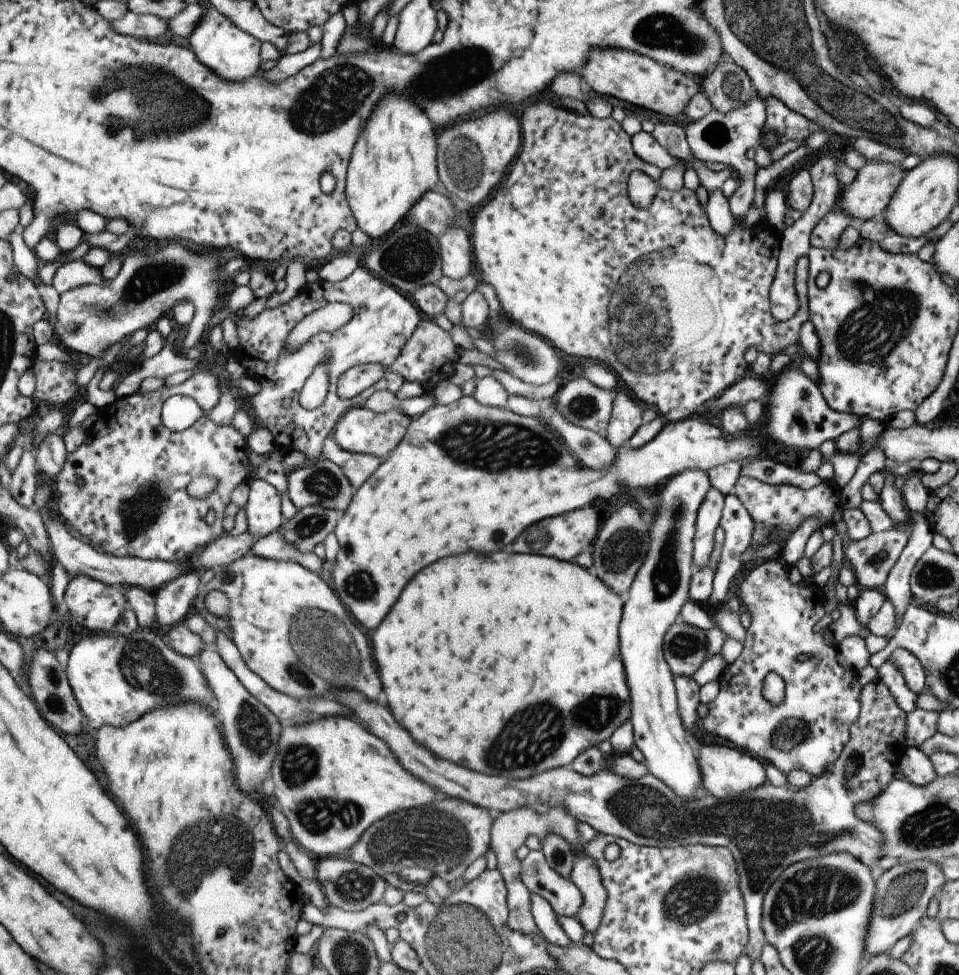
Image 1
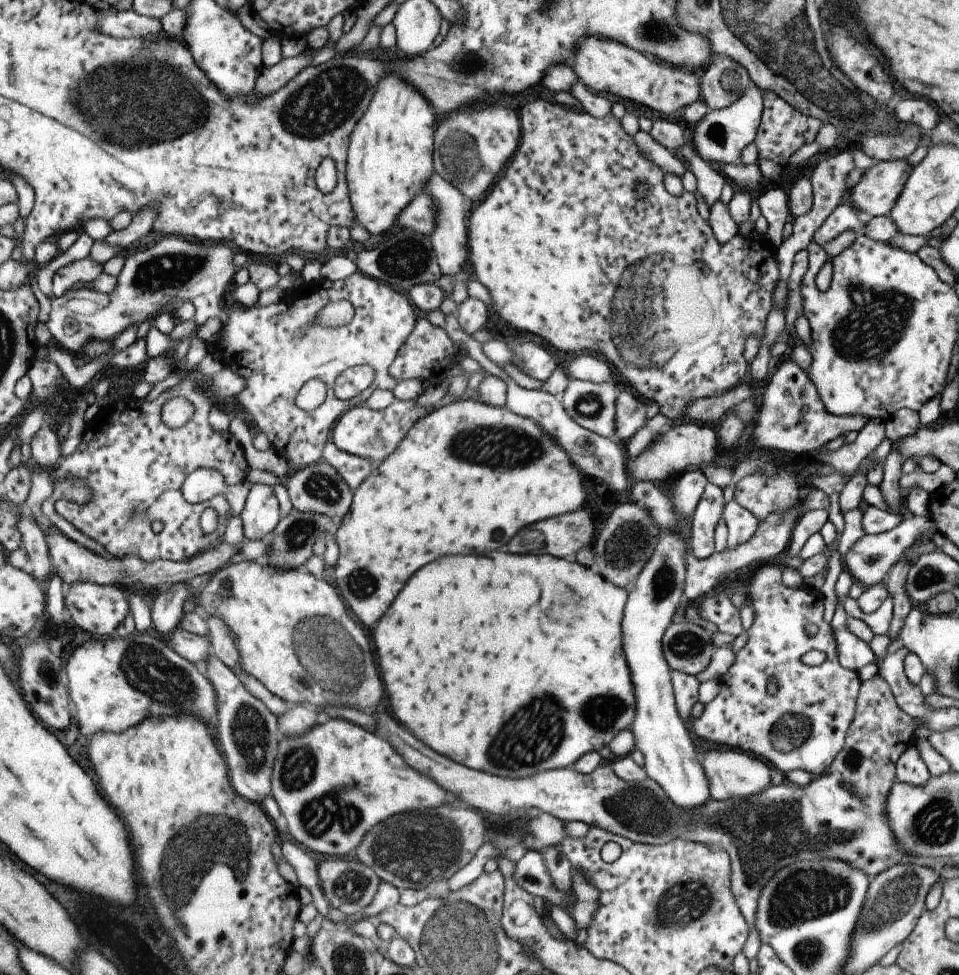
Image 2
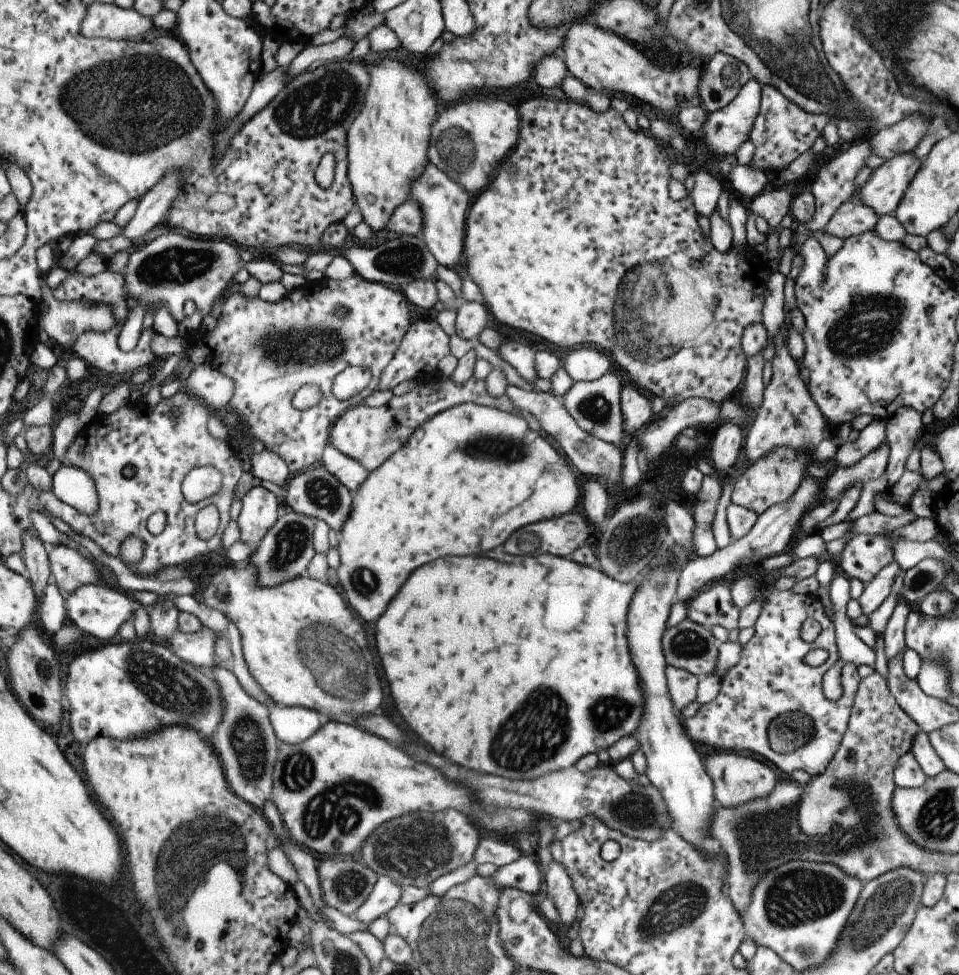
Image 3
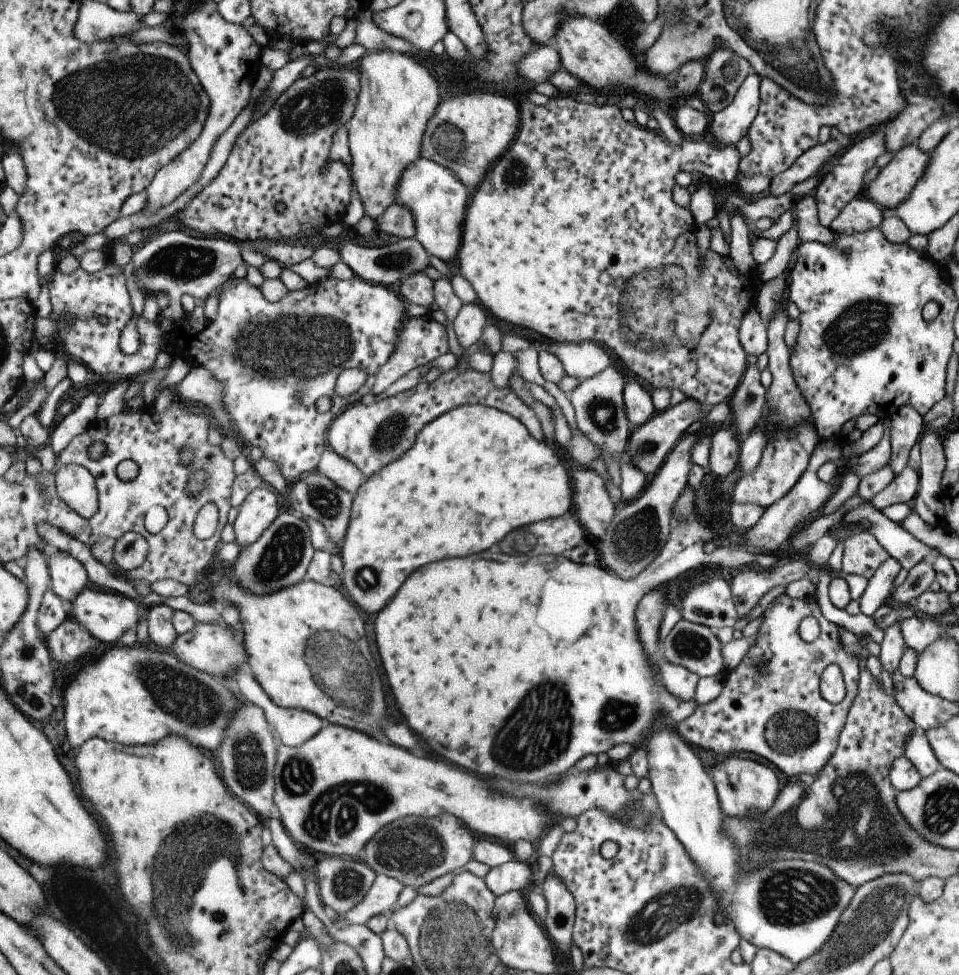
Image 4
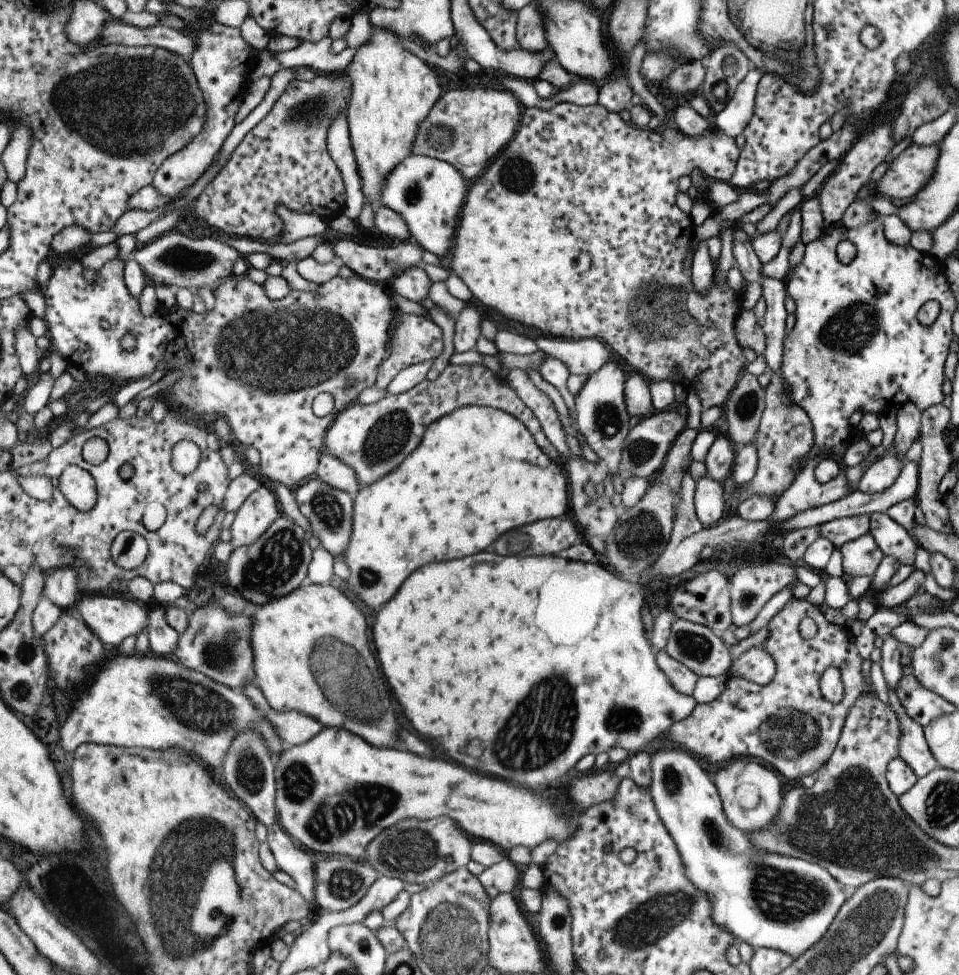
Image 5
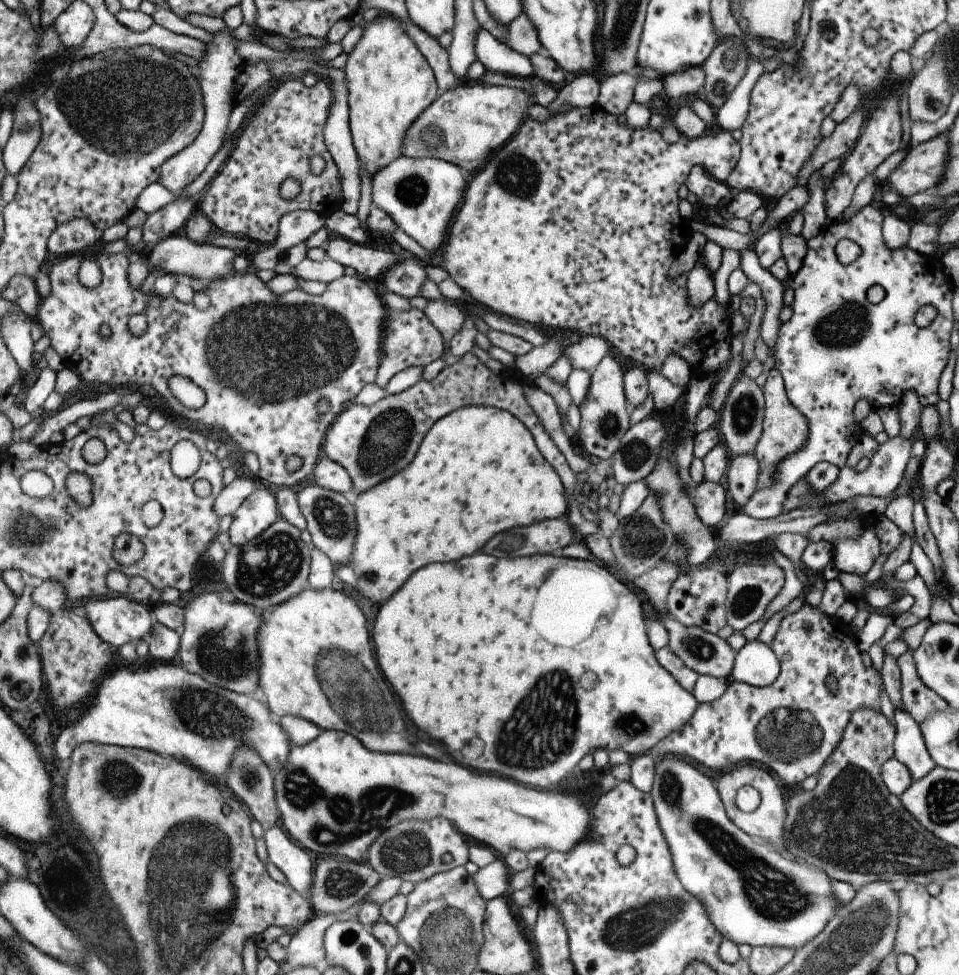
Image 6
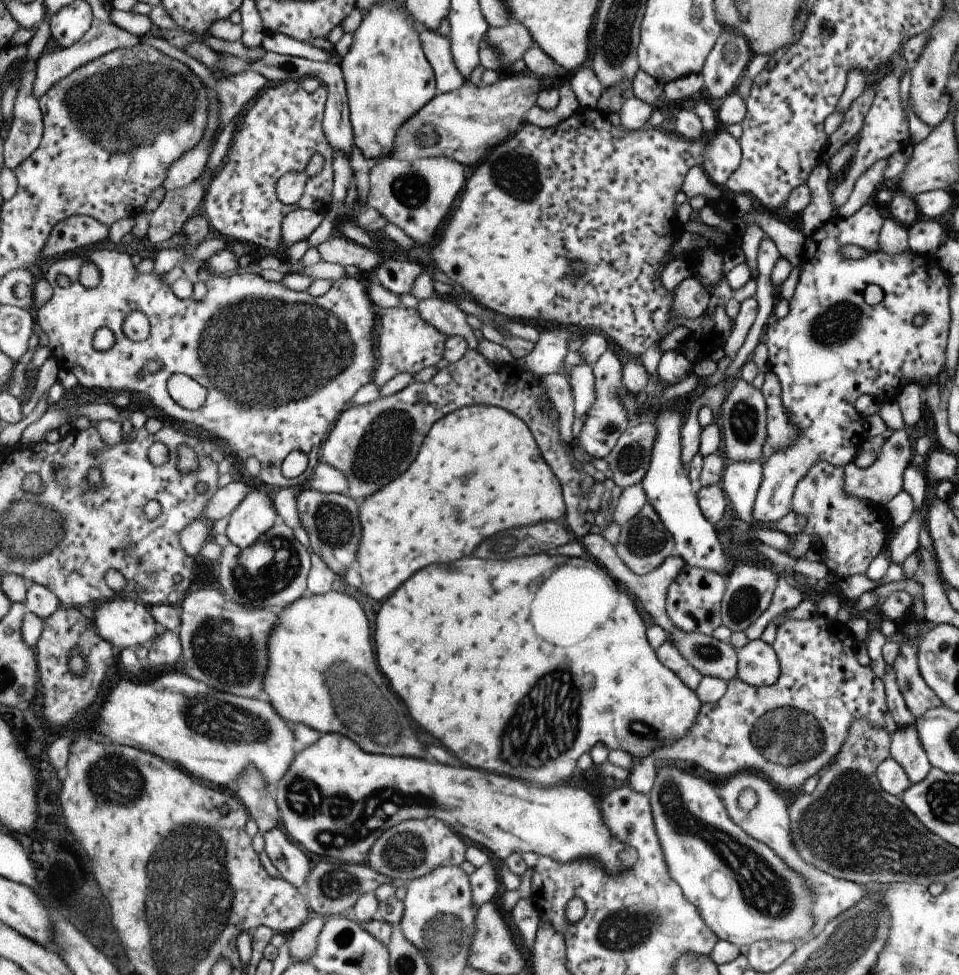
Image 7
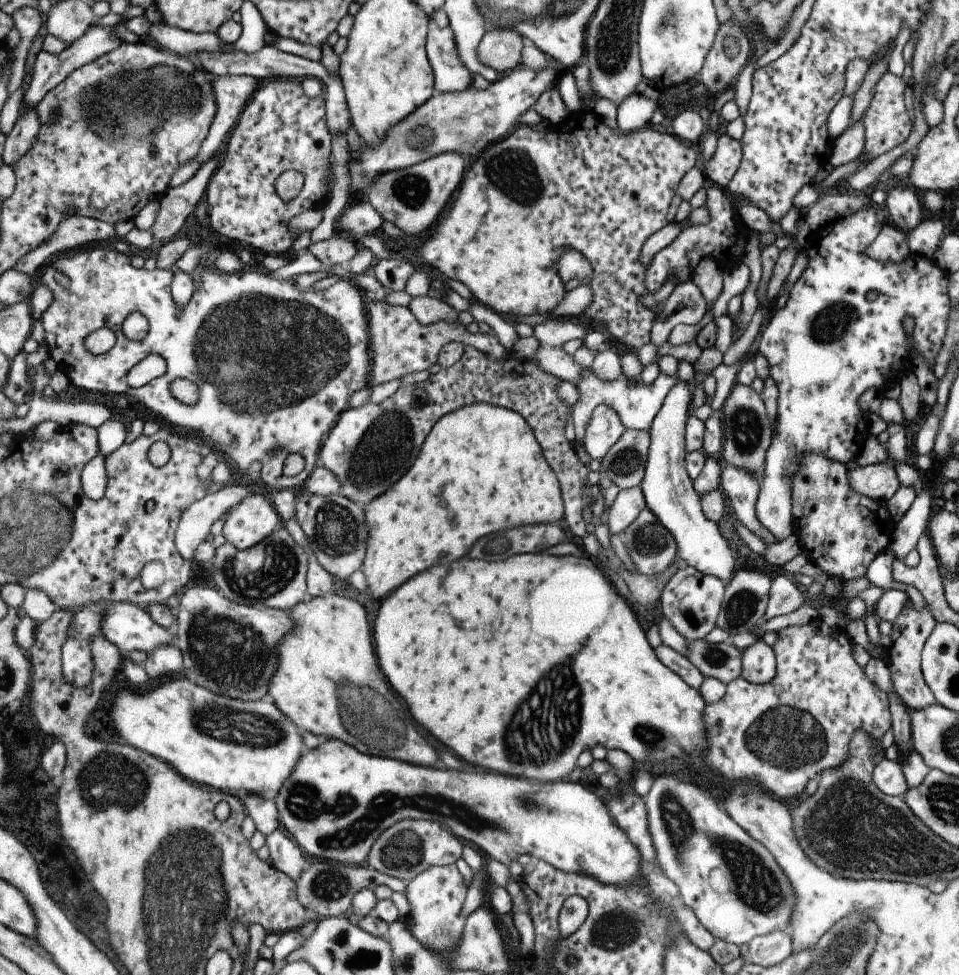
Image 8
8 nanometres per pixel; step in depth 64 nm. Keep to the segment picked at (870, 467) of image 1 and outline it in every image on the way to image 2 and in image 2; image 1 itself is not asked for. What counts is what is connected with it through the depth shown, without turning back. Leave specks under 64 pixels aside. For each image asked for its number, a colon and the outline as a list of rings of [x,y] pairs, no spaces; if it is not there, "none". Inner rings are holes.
2: [[[883,438],[879,442],[879,446],[867,458],[861,460],[859,470],[841,488],[839,508],[841,508],[843,514],[849,512],[849,510],[857,510],[861,506],[861,502],[863,502],[863,490],[867,486],[867,470],[871,466],[881,466],[883,468],[883,462],[889,456],[889,452],[891,452],[891,440],[889,438]]]

